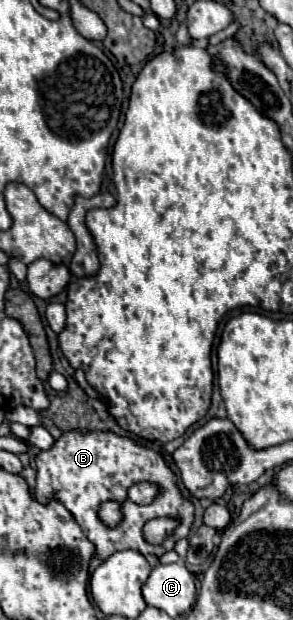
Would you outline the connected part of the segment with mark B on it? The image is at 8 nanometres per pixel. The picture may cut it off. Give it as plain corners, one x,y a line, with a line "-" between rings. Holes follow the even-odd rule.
100,430
64,432
50,450
38,452
36,470
38,470
36,500
38,502
52,502
52,500
62,502
66,510
70,510
74,520
82,526
82,530
86,530
86,538
94,542
94,548
96,548
94,556
100,560
106,560
108,556
120,550
136,550
136,552
142,552
144,556
148,554
162,556
174,550
174,544
180,538
188,536
190,526
194,522
194,506
190,500
182,496
180,488
176,486
176,476
166,464
166,460
162,458
162,454
128,436
118,436
114,432
100,432
-
140,482
158,484
160,488
158,498
154,498
152,504
138,506
126,498
126,490
-
106,500
124,502
124,508
122,508
124,522
112,530
108,530
96,516
98,506
-
156,516
174,516
182,522
172,534
172,538
166,540
162,546
152,546
142,536
144,522

